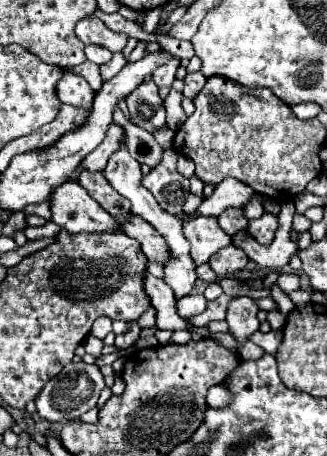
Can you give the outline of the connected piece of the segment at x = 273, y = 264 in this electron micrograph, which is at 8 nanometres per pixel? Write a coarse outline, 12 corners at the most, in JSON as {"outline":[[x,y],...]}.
{"outline":[[294,202],[280,204],[280,230],[268,246],[246,230],[232,236],[250,260],[282,270],[298,244],[290,240]]}

